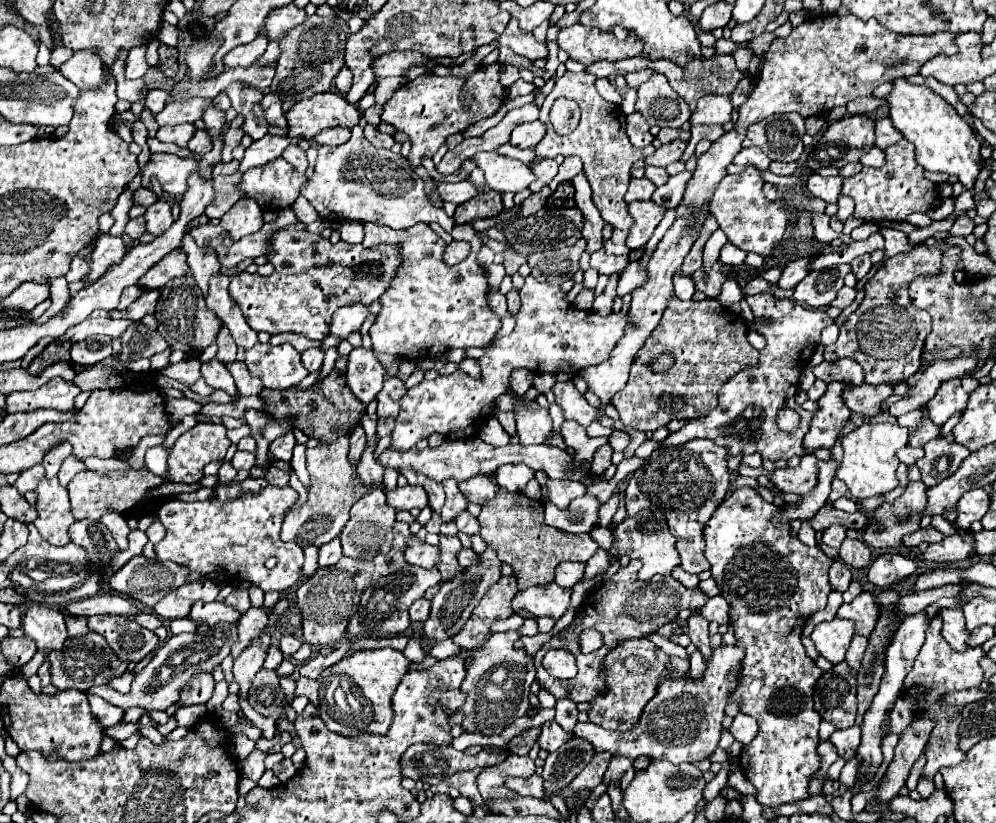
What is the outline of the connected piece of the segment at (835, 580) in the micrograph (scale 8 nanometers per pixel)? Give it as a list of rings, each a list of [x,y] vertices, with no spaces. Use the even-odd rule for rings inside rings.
[[[836,560],[832,564],[832,568],[830,568],[830,584],[832,584],[832,588],[838,590],[838,592],[844,592],[848,588],[850,580],[852,580],[850,570],[840,560]]]

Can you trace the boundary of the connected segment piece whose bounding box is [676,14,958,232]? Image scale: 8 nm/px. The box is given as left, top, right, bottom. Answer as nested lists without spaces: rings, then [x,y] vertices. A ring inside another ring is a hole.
[[[822,14],[822,16],[808,18],[798,28],[792,28],[788,38],[776,38],[772,42],[772,46],[768,48],[768,52],[764,54],[764,58],[762,58],[762,70],[754,80],[754,92],[740,106],[738,122],[734,124],[734,128],[728,134],[724,134],[722,138],[712,142],[712,146],[698,158],[696,170],[694,170],[692,178],[688,180],[684,198],[682,198],[680,206],[676,208],[676,218],[686,218],[688,220],[686,230],[694,232],[696,220],[692,218],[692,208],[696,212],[700,212],[710,202],[710,198],[716,190],[716,184],[720,184],[720,180],[728,174],[726,172],[728,164],[742,150],[742,140],[746,138],[748,126],[764,120],[770,114],[778,114],[778,112],[798,112],[804,118],[814,116],[814,114],[826,114],[836,106],[846,106],[850,100],[856,100],[860,96],[870,96],[882,82],[896,80],[896,76],[918,74],[920,64],[924,64],[932,56],[956,54],[958,48],[954,44],[954,36],[956,34],[952,34],[952,32],[938,32],[938,34],[932,34],[932,36],[904,36],[904,34],[894,34],[894,32],[882,28],[876,20],[866,20],[864,22],[864,20],[860,20],[852,14],[848,14],[848,16]]]

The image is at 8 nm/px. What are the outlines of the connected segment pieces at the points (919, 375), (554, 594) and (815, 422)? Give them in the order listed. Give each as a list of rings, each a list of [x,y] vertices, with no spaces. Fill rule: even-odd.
[[[964,356],[956,360],[938,360],[924,370],[918,370],[910,380],[906,380],[908,392],[898,402],[890,404],[888,412],[898,418],[906,412],[920,408],[920,404],[926,404],[928,400],[932,400],[942,380],[950,380],[958,376],[964,378],[964,372],[970,372],[972,364],[976,364],[976,360],[972,360],[972,356],[970,358]]]
[[[552,582],[546,588],[528,588],[518,592],[516,600],[512,600],[512,608],[514,612],[526,608],[534,616],[550,616],[558,620],[570,608],[570,594],[572,594],[570,588],[566,590]]]
[[[832,382],[828,390],[818,400],[818,410],[812,418],[810,430],[804,436],[804,450],[806,454],[814,454],[818,448],[832,448],[840,430],[846,426],[850,418],[850,410],[844,408],[840,400],[840,392],[846,382]]]

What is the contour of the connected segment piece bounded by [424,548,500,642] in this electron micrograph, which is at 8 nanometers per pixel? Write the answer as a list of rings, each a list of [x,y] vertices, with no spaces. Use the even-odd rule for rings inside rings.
[[[488,548],[480,558],[482,558],[482,564],[466,568],[466,572],[464,572],[464,576],[460,576],[460,580],[442,584],[440,592],[432,598],[432,610],[430,610],[428,620],[424,622],[424,634],[430,640],[442,642],[442,640],[456,636],[462,630],[462,626],[466,624],[466,620],[470,618],[472,610],[476,608],[476,604],[480,602],[484,592],[488,590],[488,586],[492,586],[500,578],[500,560],[498,560],[496,552],[492,548]]]

